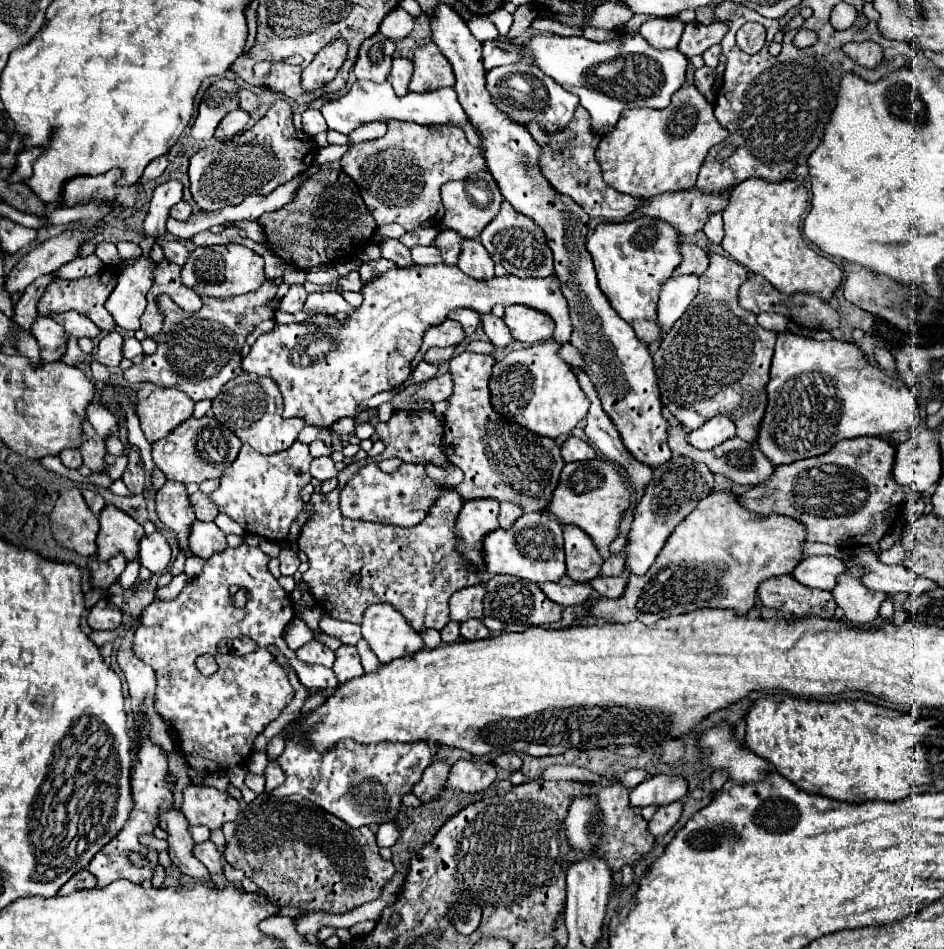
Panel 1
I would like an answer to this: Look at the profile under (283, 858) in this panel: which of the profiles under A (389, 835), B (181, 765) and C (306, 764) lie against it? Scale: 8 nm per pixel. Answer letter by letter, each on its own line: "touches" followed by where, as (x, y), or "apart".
A: touches (375, 839)
B: apart
C: touches (323, 809)

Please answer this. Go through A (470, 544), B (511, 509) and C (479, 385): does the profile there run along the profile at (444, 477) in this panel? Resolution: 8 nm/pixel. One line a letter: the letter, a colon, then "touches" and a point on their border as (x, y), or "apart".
A: apart
B: apart
C: touches (461, 470)

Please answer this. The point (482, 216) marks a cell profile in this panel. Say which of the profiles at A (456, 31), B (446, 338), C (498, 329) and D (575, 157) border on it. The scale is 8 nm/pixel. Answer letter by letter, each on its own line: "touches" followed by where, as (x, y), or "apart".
A: touches (497, 184)
B: apart
C: apart
D: apart

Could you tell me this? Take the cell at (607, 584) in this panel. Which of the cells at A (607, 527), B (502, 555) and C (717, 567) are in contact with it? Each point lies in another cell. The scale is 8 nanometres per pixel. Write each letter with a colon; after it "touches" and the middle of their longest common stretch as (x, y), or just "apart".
A: apart
B: apart
C: touches (620, 594)

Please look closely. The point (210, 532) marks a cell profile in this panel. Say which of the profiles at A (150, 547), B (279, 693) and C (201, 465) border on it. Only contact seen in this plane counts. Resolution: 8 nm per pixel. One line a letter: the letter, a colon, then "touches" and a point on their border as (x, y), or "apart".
A: apart
B: touches (216, 551)
C: apart

